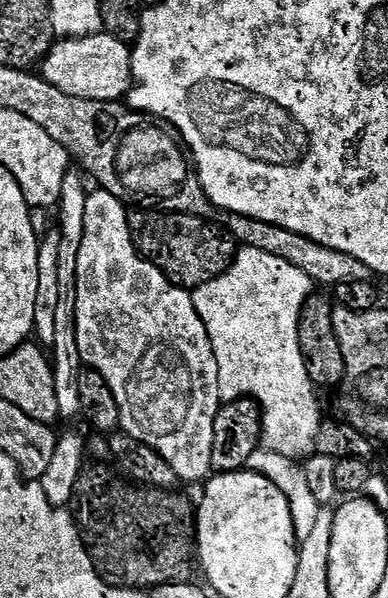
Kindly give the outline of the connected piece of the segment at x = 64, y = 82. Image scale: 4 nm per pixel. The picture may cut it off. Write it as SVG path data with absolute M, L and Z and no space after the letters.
M107 33L87 35L85 39L61 38L42 60L42 77L54 89L82 97L86 101L114 103L123 100L132 87L132 47Z

